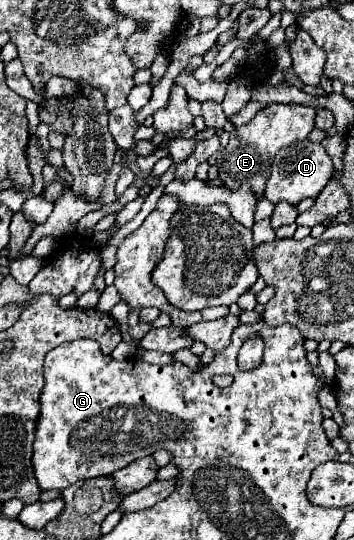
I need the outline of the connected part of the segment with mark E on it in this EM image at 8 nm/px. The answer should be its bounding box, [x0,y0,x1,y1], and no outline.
[216,103,316,199]

